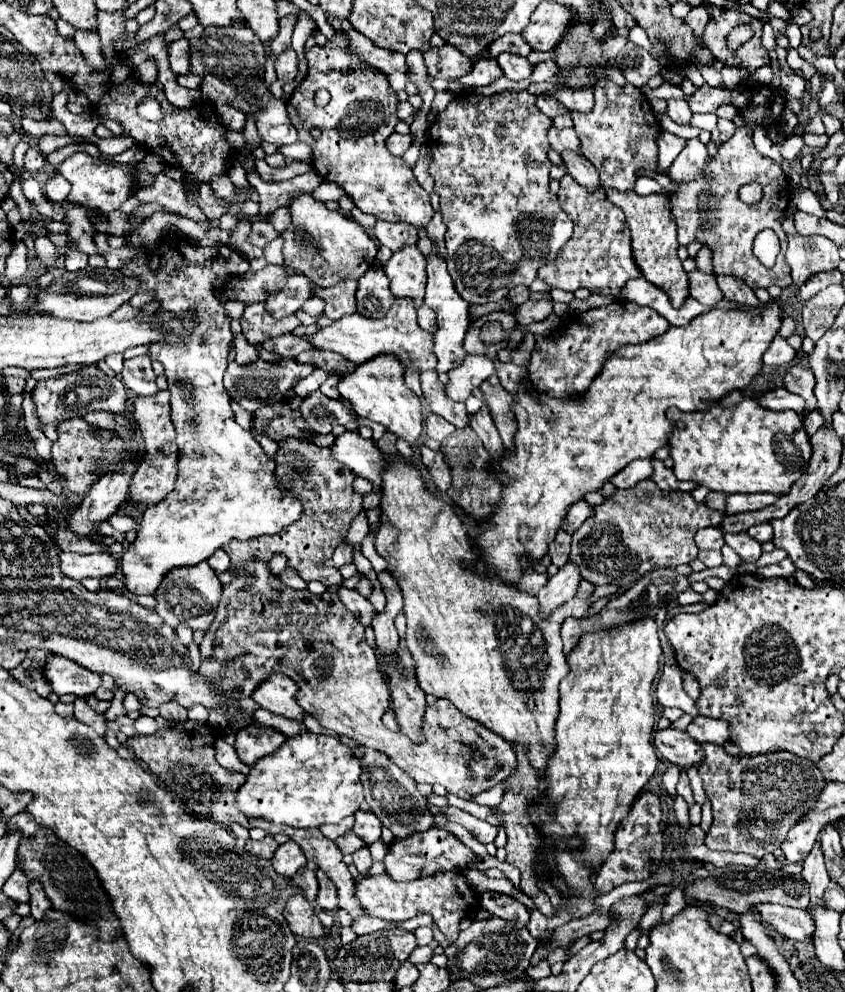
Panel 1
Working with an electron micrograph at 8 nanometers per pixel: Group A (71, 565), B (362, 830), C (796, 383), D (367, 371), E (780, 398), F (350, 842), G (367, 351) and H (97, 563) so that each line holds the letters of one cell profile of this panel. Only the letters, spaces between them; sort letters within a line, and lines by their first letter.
A H
B
C
D
E
F
G

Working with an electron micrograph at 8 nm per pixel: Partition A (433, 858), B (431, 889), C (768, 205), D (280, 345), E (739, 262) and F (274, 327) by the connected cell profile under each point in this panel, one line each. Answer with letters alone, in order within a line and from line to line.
A
B
C E
D
F

